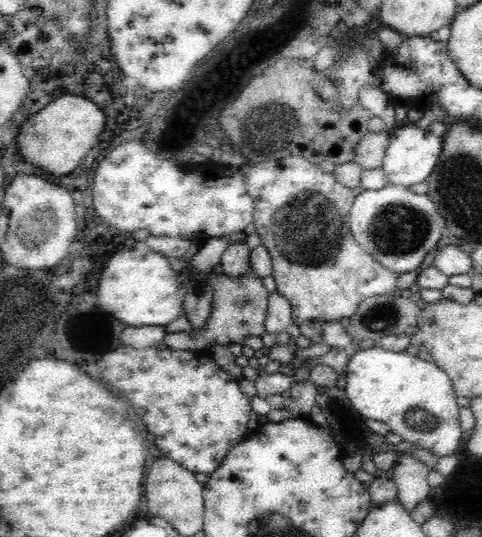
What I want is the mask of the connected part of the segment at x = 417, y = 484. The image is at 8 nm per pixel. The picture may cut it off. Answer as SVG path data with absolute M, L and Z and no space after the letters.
M402 451L397 455L392 468L393 480L398 492L397 501L408 513L429 496L429 472L428 466L412 454Z

